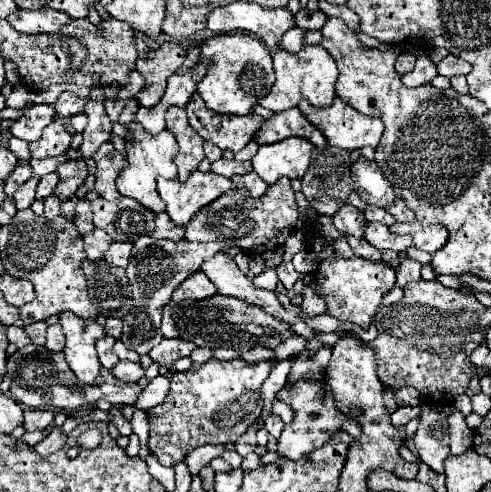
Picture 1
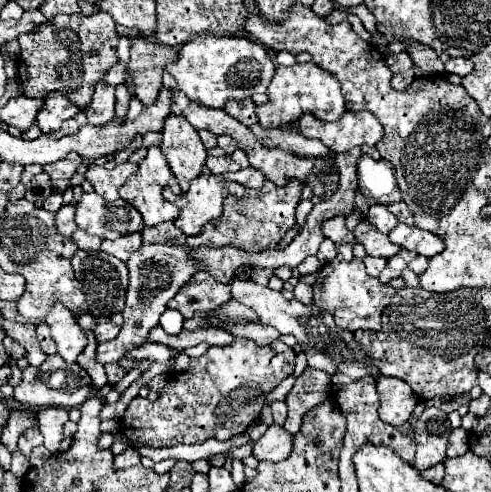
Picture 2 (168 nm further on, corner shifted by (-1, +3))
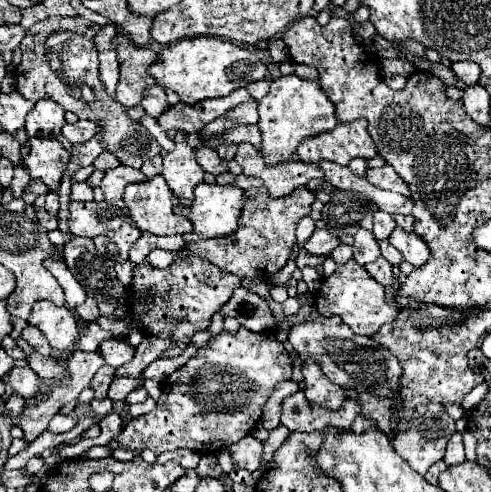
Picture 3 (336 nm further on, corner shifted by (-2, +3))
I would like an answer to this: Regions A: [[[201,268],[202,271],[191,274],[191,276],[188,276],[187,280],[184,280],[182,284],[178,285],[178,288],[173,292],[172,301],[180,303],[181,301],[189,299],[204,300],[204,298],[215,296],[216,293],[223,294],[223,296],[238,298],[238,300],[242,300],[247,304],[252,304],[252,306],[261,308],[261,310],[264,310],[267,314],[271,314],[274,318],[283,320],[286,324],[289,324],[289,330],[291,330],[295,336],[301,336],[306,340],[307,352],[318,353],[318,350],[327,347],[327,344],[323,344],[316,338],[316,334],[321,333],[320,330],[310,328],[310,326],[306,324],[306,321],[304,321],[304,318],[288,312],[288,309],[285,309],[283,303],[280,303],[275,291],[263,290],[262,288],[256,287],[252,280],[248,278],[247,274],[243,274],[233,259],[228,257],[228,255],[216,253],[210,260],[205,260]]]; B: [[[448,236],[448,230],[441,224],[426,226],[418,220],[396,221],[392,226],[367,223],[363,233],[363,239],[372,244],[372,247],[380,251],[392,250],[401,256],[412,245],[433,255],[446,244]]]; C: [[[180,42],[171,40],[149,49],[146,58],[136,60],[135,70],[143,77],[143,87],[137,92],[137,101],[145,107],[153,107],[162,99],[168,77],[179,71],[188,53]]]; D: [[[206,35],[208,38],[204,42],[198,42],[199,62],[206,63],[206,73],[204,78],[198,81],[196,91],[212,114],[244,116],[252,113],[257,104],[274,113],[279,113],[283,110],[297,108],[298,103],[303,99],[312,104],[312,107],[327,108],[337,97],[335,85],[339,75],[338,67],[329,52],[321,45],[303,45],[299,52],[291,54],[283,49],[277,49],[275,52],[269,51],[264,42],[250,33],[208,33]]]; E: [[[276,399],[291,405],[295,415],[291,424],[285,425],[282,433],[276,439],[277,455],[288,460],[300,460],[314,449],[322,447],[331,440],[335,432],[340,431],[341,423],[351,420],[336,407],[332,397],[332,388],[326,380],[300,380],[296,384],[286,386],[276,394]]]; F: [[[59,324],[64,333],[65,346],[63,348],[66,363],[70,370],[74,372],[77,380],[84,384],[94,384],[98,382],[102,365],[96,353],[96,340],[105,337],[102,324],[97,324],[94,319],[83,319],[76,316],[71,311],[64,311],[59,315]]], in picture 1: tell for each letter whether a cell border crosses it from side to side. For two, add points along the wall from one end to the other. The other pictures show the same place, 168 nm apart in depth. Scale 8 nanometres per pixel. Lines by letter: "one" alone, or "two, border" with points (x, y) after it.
A: two, border (200, 271), (216, 287), (217, 292)
B: two, border (389, 226), (388, 228), (394, 234), (406, 234), (413, 244)
C: one
D: two, border (272, 52), (274, 79), (270, 88), (258, 101), (259, 103)
E: one
F: one

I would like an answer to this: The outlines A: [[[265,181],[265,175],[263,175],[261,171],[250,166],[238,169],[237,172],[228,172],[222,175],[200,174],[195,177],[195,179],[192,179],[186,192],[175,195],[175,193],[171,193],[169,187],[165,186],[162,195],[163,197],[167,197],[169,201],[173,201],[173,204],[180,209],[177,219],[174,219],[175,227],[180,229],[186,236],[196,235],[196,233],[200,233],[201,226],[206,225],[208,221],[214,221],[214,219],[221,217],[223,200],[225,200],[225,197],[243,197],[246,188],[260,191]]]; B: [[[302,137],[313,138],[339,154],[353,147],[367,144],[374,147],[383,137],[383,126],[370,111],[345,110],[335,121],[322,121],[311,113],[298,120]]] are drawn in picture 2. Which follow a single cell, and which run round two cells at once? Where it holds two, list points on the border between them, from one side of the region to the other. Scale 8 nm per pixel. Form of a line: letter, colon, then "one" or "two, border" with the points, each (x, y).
A: two, border (222, 175), (224, 178), (239, 182), (246, 187)
B: one

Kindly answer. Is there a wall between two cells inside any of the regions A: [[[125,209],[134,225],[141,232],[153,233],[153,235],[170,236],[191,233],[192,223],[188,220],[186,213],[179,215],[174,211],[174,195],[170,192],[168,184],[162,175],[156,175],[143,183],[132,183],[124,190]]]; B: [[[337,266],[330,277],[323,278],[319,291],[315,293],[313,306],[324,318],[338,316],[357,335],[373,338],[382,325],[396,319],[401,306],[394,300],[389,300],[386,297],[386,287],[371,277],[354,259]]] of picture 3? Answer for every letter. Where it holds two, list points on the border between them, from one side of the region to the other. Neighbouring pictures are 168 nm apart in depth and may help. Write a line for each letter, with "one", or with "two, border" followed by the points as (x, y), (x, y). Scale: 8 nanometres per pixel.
A: one
B: one

